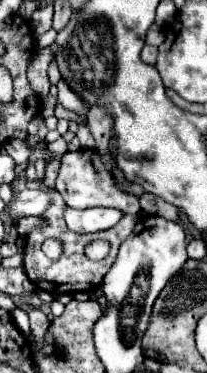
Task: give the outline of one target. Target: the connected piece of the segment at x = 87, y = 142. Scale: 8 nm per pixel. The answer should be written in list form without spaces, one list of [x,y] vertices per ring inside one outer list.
[[[87,123],[79,125],[77,139],[79,139],[79,143],[81,143],[81,149],[95,149],[95,141],[93,141],[93,137],[91,137],[91,133],[89,133]]]

